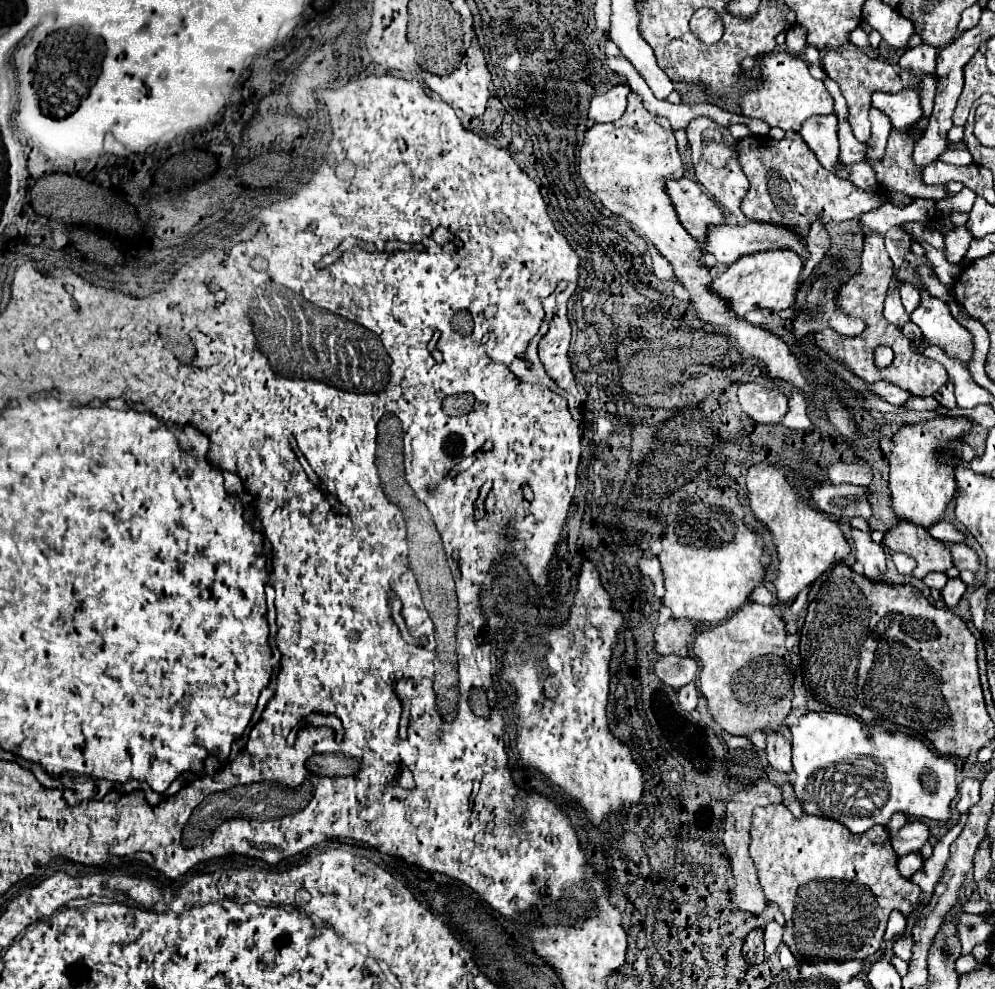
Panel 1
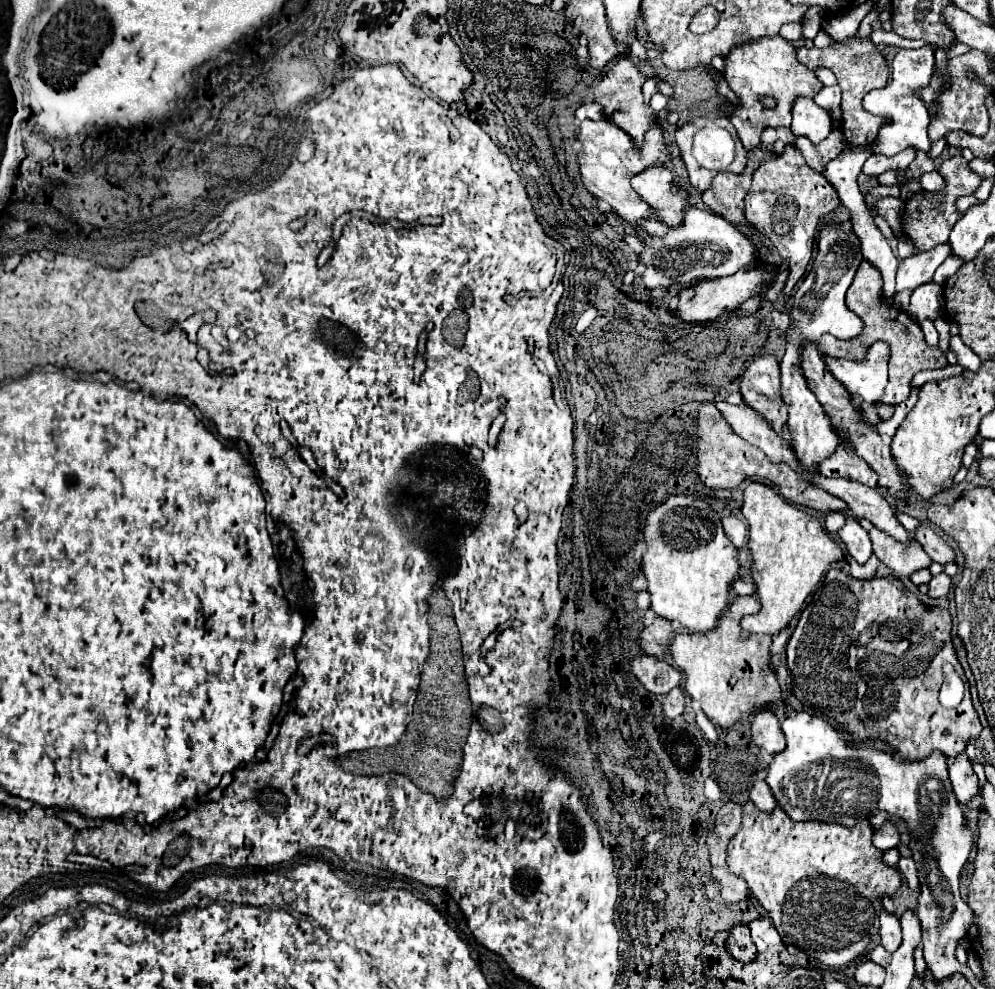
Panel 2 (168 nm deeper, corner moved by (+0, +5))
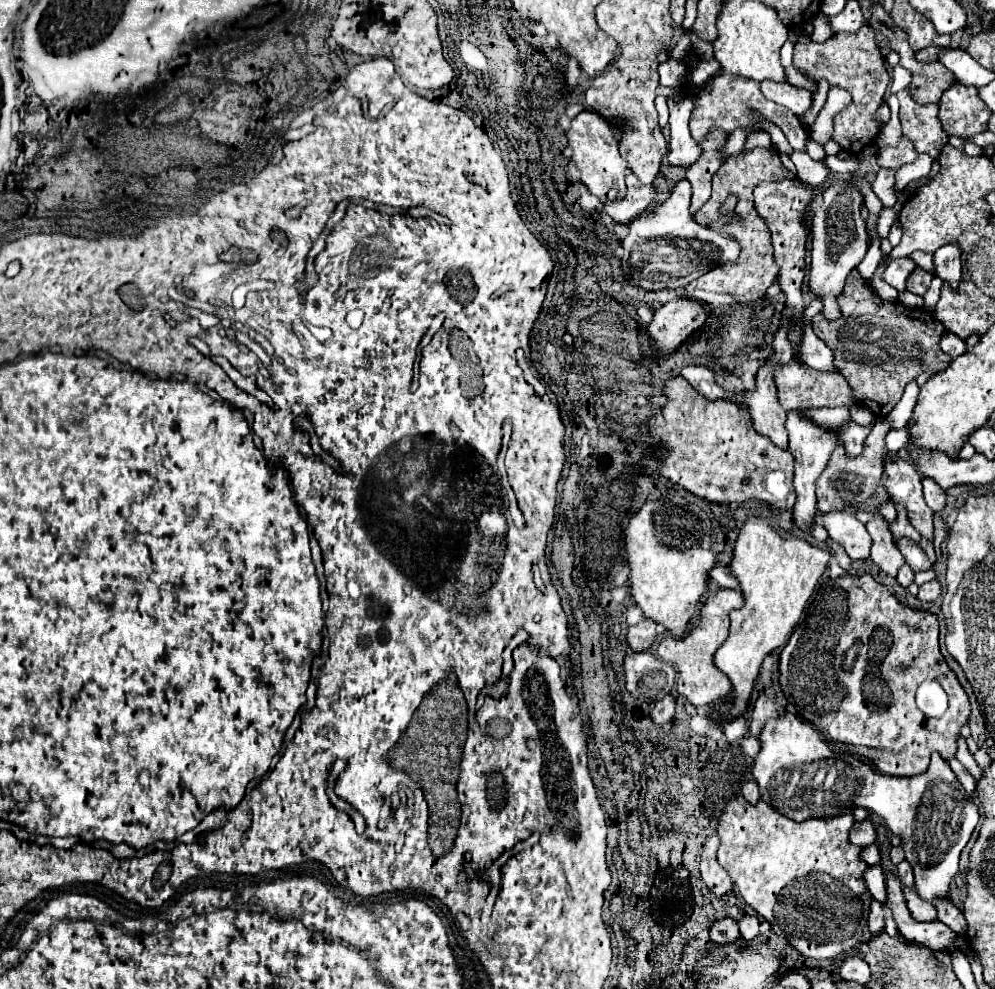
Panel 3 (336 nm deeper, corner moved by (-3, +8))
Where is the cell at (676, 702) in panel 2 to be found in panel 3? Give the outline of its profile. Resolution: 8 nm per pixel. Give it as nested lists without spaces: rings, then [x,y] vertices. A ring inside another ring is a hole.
[[[667,694],[667,696],[661,698],[659,702],[655,702],[655,704],[651,706],[651,712],[649,712],[651,720],[653,720],[657,726],[661,726],[661,724],[665,724],[665,722],[671,722],[671,720],[673,720],[673,714],[675,714],[675,698],[673,698],[671,694]]]

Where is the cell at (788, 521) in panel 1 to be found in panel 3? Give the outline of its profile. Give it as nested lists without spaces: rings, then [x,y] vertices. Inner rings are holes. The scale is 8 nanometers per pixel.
[[[749,518],[733,546],[731,572],[737,578],[745,604],[739,610],[729,614],[731,630],[723,646],[715,652],[715,666],[731,680],[731,696],[735,700],[725,700],[725,710],[747,712],[749,698],[753,692],[755,678],[759,674],[761,662],[767,654],[787,644],[791,632],[799,624],[799,618],[805,610],[809,596],[815,590],[815,584],[827,570],[831,552],[815,548],[805,540],[793,536],[783,538],[779,528],[771,526],[765,518]]]

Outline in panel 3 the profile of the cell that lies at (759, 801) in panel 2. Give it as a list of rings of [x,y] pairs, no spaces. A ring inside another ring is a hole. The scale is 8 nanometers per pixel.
[[[747,782],[747,784],[741,788],[741,794],[745,796],[745,800],[747,800],[749,804],[757,804],[759,798],[761,798],[761,794],[759,794],[759,786],[757,786],[755,782]]]

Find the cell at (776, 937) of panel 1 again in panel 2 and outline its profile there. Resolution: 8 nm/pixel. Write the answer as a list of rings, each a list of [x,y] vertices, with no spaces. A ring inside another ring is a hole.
[[[756,919],[756,921],[752,921],[752,923],[748,923],[748,927],[750,927],[750,933],[752,933],[752,941],[754,941],[754,945],[756,945],[756,949],[758,951],[766,951],[766,943],[764,943],[764,933],[766,933],[766,929],[768,927],[772,927],[772,921],[770,919]]]

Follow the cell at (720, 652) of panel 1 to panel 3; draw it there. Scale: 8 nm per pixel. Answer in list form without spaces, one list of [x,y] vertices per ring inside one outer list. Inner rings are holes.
[[[739,590],[711,592],[703,602],[695,630],[691,628],[689,634],[681,640],[667,636],[657,646],[657,656],[671,662],[677,670],[677,692],[683,694],[697,708],[723,700],[725,694],[731,692],[731,682],[721,670],[715,668],[713,654],[719,648],[719,644],[725,642],[725,638],[729,634],[729,612],[735,608],[741,608],[741,606],[743,606],[743,594]]]

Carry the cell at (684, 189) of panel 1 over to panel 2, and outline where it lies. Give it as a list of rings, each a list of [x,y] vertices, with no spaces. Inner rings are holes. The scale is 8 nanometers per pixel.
[[[650,167],[632,177],[632,187],[648,205],[656,209],[656,217],[672,229],[680,227],[684,213],[690,207],[690,193],[680,187],[670,169]]]

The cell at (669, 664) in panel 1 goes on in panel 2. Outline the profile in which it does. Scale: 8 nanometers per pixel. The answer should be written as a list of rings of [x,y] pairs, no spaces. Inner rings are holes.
[[[652,655],[632,659],[632,673],[642,681],[646,691],[654,695],[666,695],[672,687],[680,685],[682,681],[680,669]]]

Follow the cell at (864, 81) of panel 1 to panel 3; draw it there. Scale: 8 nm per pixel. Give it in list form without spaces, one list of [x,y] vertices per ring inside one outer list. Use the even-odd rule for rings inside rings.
[[[863,24],[857,34],[835,34],[827,42],[797,42],[793,52],[793,66],[807,78],[819,84],[821,78],[829,82],[829,86],[839,86],[851,92],[851,102],[833,118],[833,136],[841,150],[851,154],[859,154],[863,146],[875,140],[879,126],[873,120],[875,110],[883,104],[885,90],[891,82],[889,72],[885,68],[885,60],[875,44],[875,34],[869,24]]]

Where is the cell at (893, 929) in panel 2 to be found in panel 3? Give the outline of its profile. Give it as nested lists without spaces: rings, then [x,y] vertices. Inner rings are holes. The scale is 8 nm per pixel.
[[[871,900],[871,914],[869,914],[867,926],[869,926],[869,932],[871,932],[873,936],[883,932],[883,906],[881,906],[881,902],[877,902],[877,900]]]

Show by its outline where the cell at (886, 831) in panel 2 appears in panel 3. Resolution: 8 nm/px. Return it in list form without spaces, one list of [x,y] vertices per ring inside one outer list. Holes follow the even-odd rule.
[[[869,820],[855,822],[855,830],[851,830],[851,844],[855,846],[869,846],[877,840],[877,832]]]

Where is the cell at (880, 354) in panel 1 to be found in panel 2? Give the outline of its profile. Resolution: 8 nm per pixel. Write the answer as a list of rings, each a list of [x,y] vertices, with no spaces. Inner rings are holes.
[[[884,341],[872,345],[864,361],[846,361],[826,357],[832,375],[854,395],[868,403],[878,401],[888,384],[889,346]]]

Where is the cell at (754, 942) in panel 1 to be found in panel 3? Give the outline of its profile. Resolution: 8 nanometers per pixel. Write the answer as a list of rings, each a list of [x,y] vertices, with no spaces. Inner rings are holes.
[[[721,918],[715,920],[709,928],[709,938],[717,944],[729,944],[739,938],[739,928],[733,918]]]

